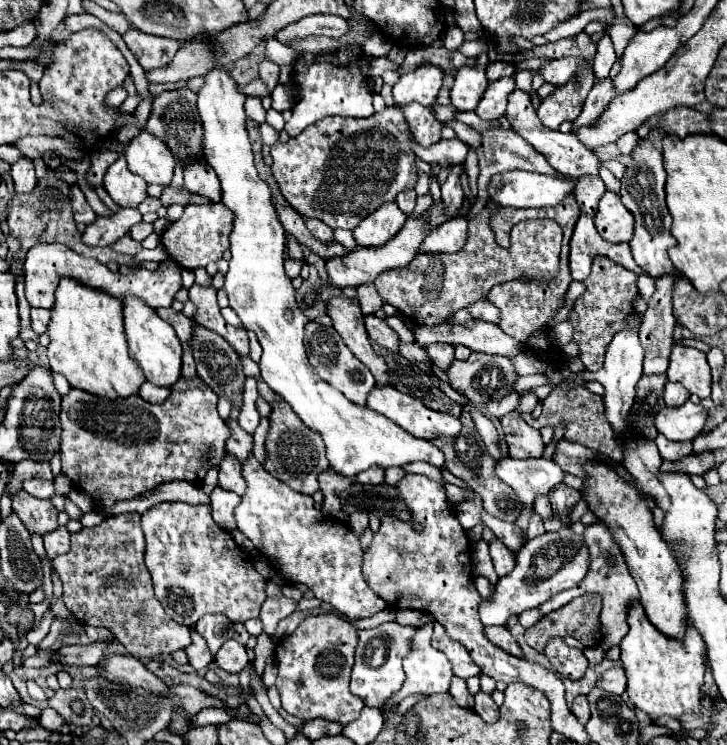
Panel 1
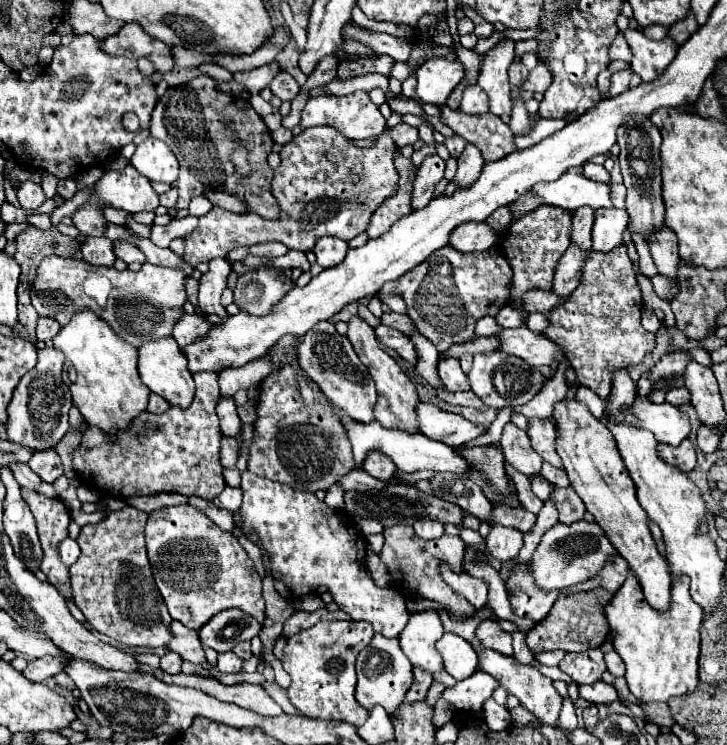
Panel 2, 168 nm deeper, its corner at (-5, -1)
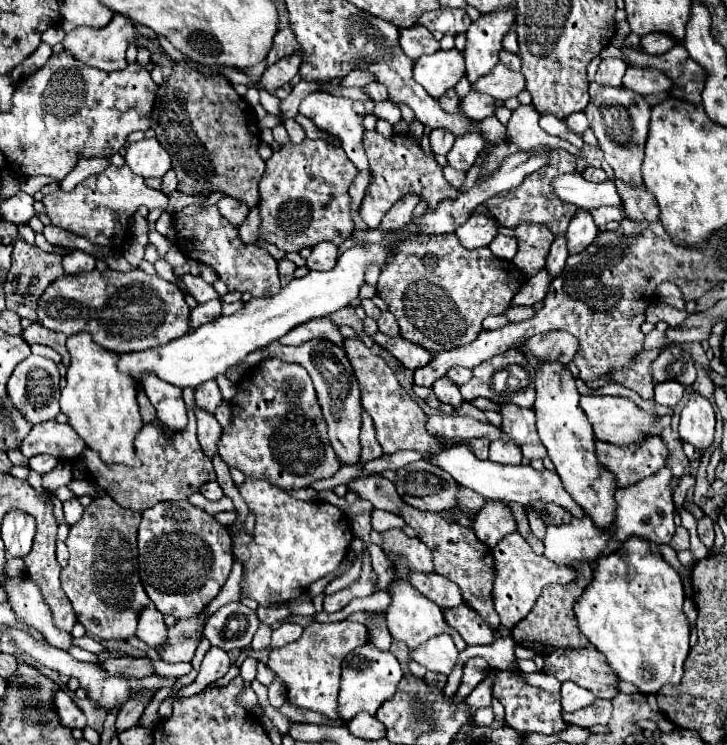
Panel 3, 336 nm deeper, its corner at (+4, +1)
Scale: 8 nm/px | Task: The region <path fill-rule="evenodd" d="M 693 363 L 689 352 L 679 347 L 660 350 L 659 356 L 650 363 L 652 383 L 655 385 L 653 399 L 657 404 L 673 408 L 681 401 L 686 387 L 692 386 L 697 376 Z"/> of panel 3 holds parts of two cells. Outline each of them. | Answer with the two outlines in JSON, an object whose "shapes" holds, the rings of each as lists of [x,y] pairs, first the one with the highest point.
{"shapes":[[[[679,347],[662,349],[659,356],[650,363],[652,383],[657,385],[666,381],[677,381],[685,388],[692,386],[697,376],[693,363],[688,351]]],[[[666,381],[658,383],[654,388],[654,401],[666,407],[673,408],[683,398],[685,386],[677,381]]]]}

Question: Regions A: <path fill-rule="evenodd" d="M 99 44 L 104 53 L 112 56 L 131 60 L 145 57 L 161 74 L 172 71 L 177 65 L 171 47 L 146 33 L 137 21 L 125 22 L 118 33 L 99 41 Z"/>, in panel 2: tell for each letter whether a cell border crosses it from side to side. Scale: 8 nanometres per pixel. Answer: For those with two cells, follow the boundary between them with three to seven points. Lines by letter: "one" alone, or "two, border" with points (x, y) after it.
A: one

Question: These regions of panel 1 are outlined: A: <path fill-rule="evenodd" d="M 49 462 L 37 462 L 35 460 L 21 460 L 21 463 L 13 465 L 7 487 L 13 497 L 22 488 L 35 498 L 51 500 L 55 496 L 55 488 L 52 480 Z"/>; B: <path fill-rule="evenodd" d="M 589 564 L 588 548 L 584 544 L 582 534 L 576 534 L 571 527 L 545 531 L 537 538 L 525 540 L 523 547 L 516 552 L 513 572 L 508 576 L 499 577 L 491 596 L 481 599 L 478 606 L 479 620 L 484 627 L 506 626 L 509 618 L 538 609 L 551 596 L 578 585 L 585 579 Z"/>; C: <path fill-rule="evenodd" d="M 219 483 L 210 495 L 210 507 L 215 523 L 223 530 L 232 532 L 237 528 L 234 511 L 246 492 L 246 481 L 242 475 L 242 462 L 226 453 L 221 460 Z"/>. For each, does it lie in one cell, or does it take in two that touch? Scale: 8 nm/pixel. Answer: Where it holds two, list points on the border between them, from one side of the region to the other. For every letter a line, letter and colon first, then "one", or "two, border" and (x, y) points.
A: two, border (51, 481), (33, 477), (27, 479), (23, 483), (23, 487)
B: one
C: two, border (218, 486), (230, 491), (242, 496)

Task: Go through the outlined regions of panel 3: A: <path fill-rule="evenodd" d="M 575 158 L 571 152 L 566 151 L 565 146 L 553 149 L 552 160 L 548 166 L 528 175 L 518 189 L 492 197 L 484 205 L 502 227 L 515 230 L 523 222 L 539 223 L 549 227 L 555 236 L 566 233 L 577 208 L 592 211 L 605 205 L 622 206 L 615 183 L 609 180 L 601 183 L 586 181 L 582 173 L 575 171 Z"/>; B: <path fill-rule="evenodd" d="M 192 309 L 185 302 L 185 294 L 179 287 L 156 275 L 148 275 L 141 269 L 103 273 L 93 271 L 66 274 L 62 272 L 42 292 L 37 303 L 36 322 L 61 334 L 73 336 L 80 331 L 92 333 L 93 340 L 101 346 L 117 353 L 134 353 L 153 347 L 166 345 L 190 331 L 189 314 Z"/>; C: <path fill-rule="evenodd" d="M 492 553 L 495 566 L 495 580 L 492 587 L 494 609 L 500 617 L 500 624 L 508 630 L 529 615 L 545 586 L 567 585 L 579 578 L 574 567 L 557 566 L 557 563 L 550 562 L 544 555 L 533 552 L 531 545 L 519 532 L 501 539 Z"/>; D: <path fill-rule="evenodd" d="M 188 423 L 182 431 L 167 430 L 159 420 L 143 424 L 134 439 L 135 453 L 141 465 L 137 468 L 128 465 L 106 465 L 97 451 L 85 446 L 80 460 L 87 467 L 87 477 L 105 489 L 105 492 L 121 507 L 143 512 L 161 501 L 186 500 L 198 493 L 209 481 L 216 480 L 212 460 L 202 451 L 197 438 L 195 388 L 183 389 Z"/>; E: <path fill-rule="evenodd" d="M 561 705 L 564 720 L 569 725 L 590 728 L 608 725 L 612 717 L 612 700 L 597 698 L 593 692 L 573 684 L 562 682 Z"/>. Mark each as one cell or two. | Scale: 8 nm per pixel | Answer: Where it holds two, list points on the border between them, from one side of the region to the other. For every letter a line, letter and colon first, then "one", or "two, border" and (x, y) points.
A: two, border (574, 171), (555, 175), (549, 181), (549, 188), (562, 201), (578, 207)
B: one
C: one
D: one
E: two, border (598, 698), (573, 712), (564, 713)

